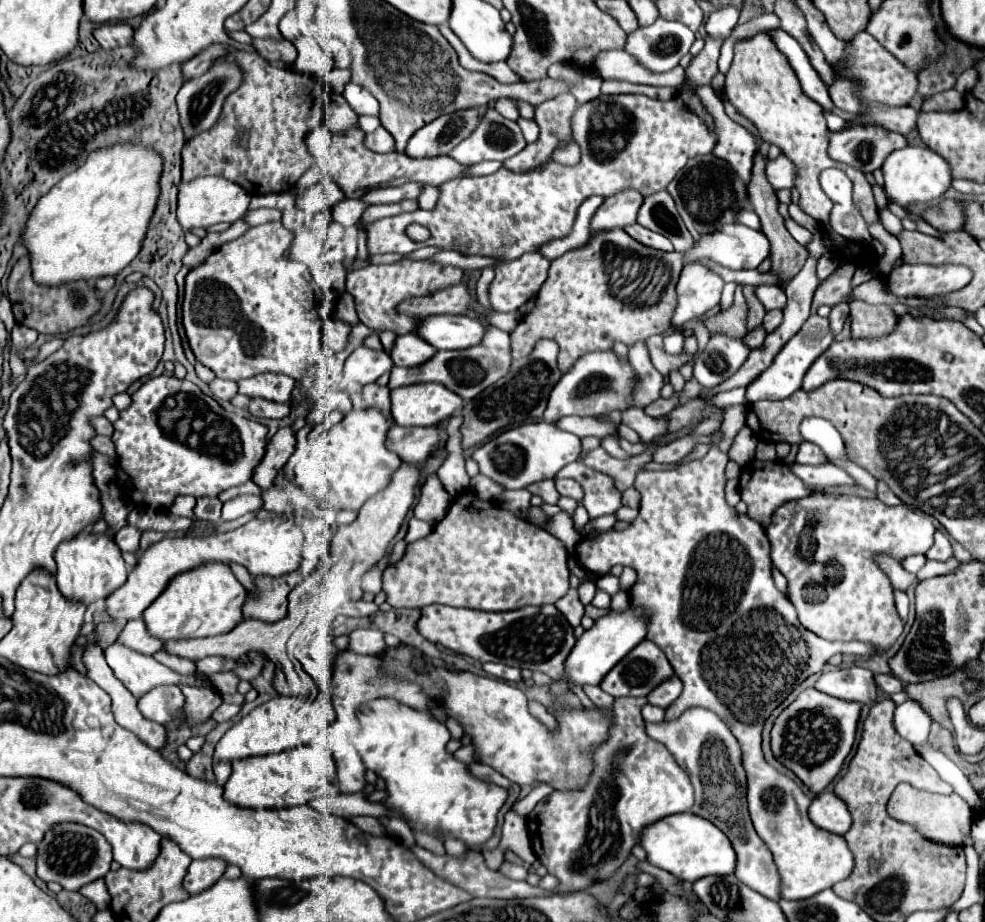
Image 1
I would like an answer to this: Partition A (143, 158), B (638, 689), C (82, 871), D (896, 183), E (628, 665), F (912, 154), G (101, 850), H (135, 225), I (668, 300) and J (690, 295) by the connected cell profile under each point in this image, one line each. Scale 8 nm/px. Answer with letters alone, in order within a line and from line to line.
A H
B E
C G
D F
I
J

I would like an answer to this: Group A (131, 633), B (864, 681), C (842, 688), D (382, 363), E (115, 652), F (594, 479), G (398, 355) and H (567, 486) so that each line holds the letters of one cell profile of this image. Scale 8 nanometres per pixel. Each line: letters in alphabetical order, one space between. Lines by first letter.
A
B C
D
E
F
G
H

